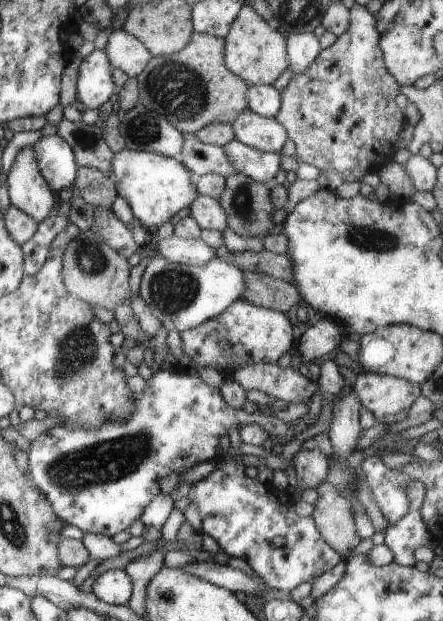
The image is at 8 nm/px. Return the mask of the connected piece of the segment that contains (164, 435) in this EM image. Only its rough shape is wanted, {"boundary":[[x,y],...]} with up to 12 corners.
{"boundary":[[179,367],[122,423],[56,425],[30,442],[34,479],[83,533],[128,529],[160,481],[250,423],[296,429]]}

